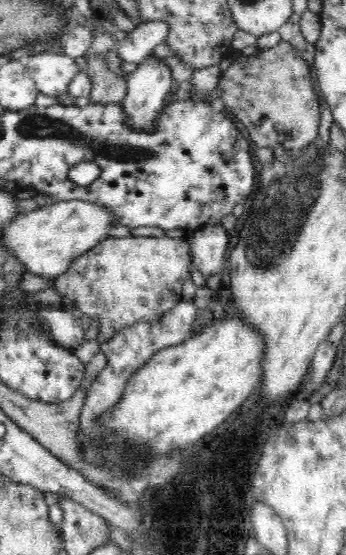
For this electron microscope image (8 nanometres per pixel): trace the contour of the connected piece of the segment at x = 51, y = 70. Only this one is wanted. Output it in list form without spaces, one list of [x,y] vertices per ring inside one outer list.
[[[41,52],[29,56],[26,66],[37,90],[56,97],[68,92],[70,81],[79,72],[74,60],[66,53]]]

